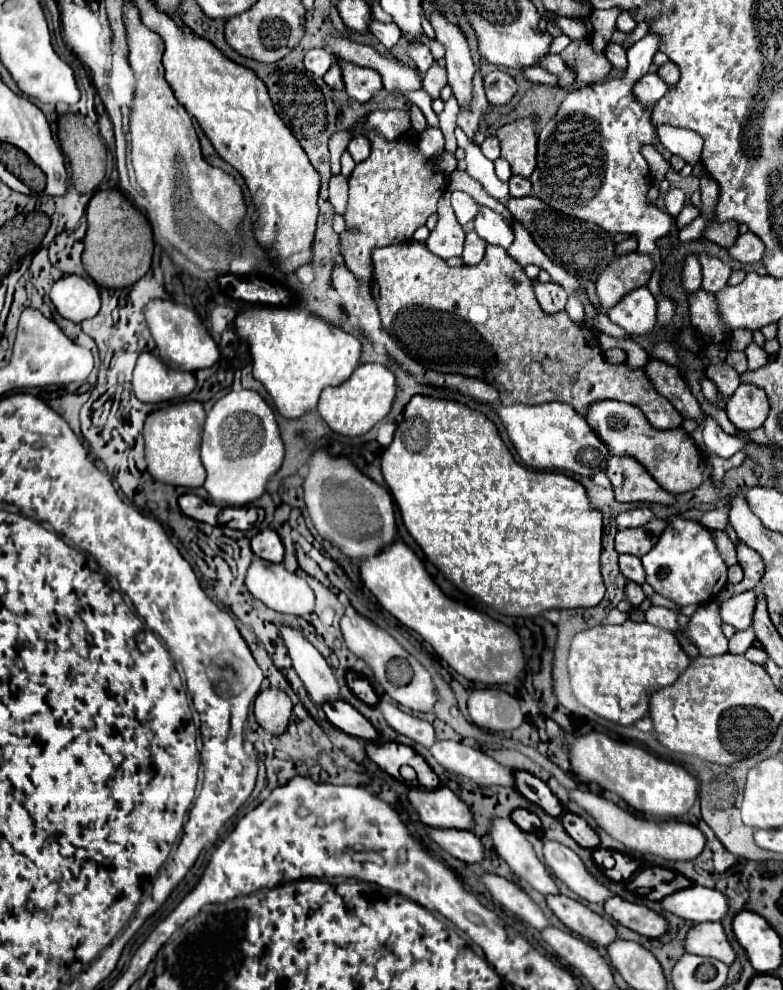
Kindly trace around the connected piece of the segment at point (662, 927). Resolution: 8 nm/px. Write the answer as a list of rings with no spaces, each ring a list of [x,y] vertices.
[[[612,896],[610,900],[606,900],[604,910],[608,916],[612,916],[622,926],[638,934],[644,934],[648,938],[658,938],[668,930],[668,924],[660,914],[656,914],[654,910],[646,906],[622,900],[620,896]]]

